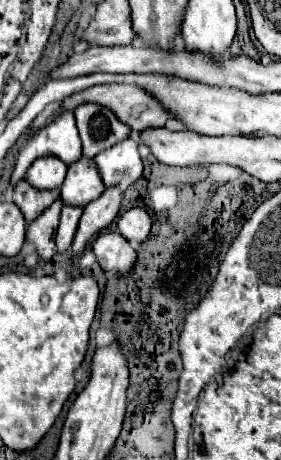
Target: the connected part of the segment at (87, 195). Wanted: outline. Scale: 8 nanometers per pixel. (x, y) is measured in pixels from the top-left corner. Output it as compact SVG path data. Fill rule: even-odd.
M80 156L78 162L68 164L66 180L60 188L64 204L70 206L86 206L88 202L96 200L106 186L102 184L98 166L94 160L86 160L86 156Z

